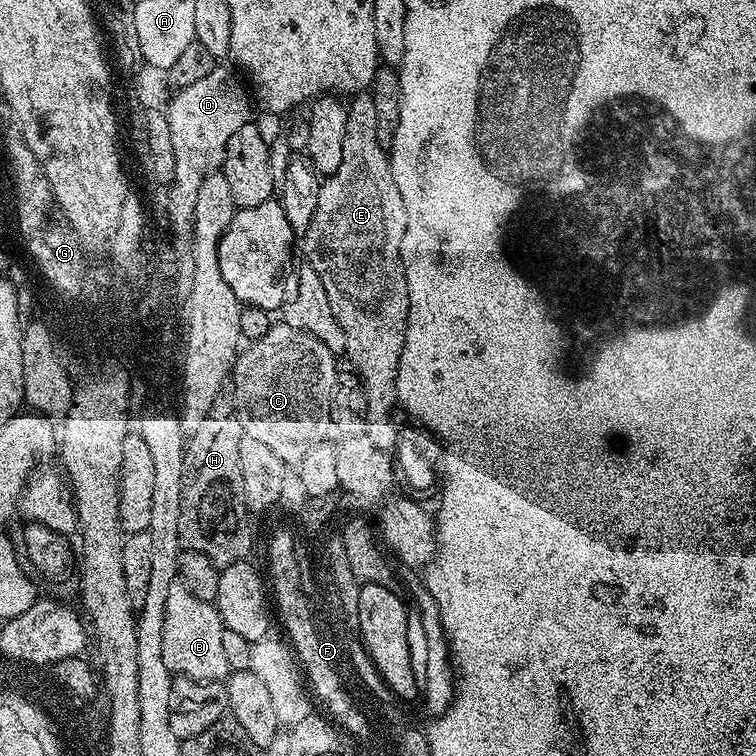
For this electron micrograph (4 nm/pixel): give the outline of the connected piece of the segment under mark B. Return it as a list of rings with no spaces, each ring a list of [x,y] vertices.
[[[175,582],[170,586],[162,631],[162,653],[171,673],[188,676],[192,680],[223,681],[230,672],[226,654],[222,651],[224,630],[224,622],[215,603],[194,598],[194,594],[182,583]]]

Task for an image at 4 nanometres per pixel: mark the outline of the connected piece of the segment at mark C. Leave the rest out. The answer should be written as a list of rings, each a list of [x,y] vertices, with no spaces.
[[[283,322],[273,323],[268,332],[262,334],[262,338],[251,341],[237,355],[230,371],[231,387],[232,384],[236,387],[234,404],[243,423],[245,437],[270,446],[270,450],[274,450],[274,454],[278,454],[278,458],[282,458],[284,464],[299,465],[306,450],[321,443],[327,437],[324,435],[333,427],[330,418],[330,398],[336,385],[336,360],[334,353],[322,342],[318,342],[318,338]]]

